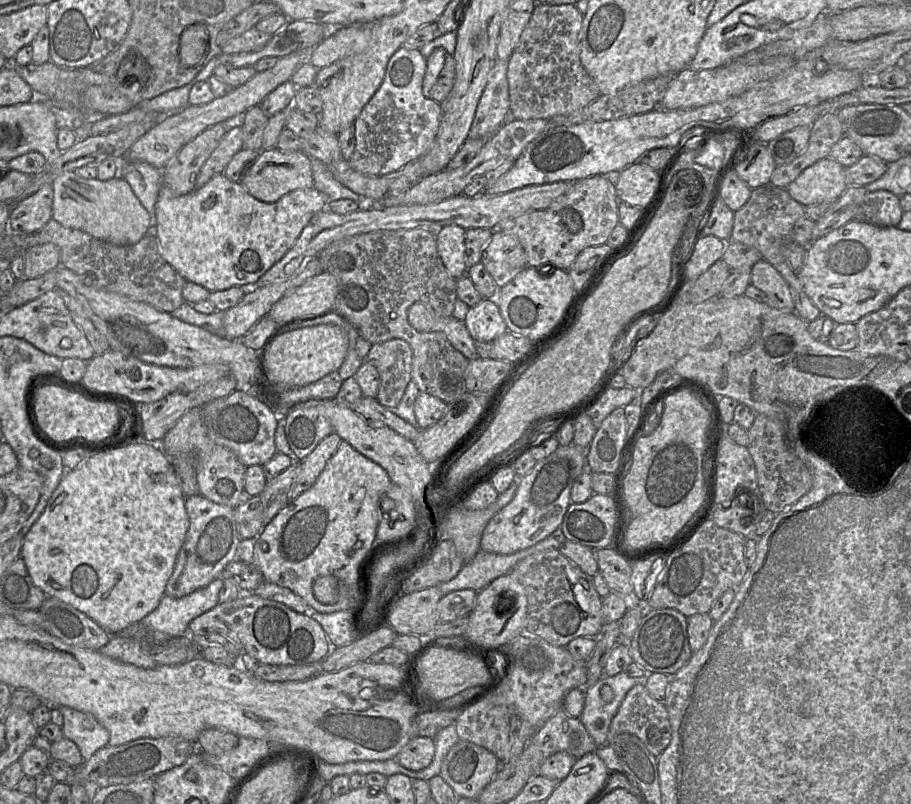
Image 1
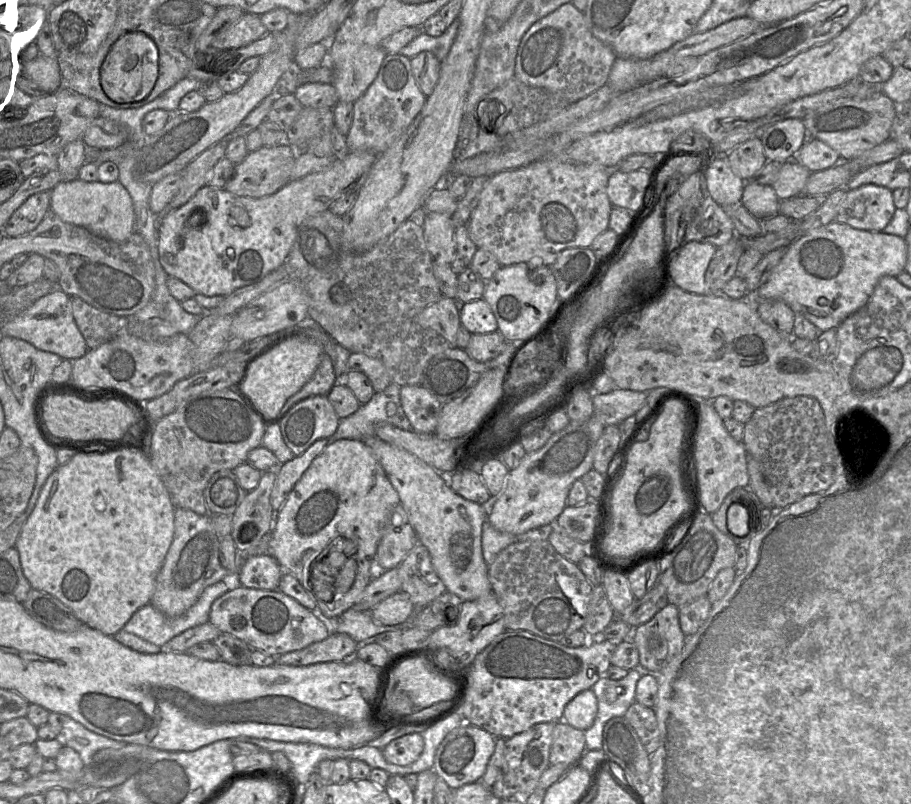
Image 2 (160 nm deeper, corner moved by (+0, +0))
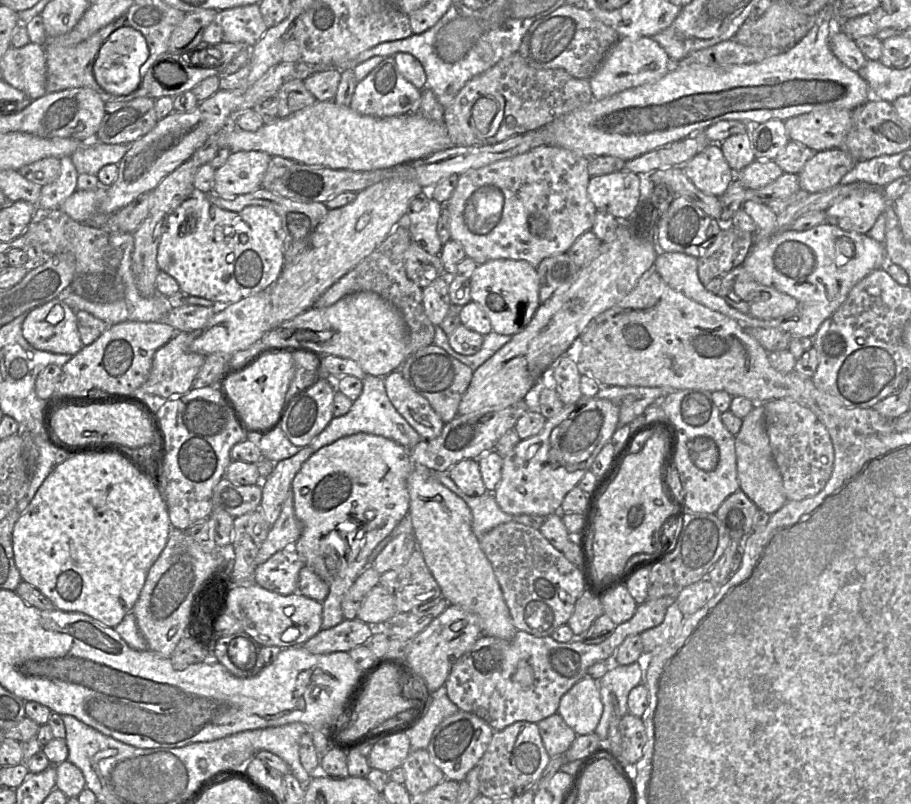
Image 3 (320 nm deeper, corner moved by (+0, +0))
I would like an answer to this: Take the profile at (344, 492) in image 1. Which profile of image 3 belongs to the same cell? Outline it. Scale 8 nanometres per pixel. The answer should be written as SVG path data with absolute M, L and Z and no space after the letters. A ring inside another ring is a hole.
M357 433L347 437L343 437L334 443L324 446L316 451L300 468L295 478L292 481L292 490L294 493L294 509L297 518L303 524L303 531L295 543L293 549L303 559L304 565L312 569L323 581L329 586L329 593L325 600L322 602L322 630L328 630L336 627L345 619L341 603L345 593L353 585L357 577L363 572L364 568L369 564L369 556L377 545L390 536L400 522L408 515L410 507L410 495L407 488L407 479L411 472L414 470L415 463L409 455L409 450L397 442L387 439L382 436Z

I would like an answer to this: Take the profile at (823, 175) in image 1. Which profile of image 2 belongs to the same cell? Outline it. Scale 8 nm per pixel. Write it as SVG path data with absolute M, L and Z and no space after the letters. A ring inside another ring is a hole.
M792 160L785 161L772 187L780 200L802 195L810 174L803 165Z

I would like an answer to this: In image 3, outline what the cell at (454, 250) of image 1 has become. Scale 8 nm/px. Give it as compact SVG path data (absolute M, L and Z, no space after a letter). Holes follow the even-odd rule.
M421 194L411 202L408 212L412 241L432 255L439 255L443 247L437 233L442 206L435 199Z

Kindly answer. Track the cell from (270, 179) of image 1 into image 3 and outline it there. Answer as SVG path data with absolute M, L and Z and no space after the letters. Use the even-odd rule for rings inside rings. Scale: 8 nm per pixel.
M261 151L231 152L227 161L215 169L213 193L223 197L253 192L262 186L271 156Z

